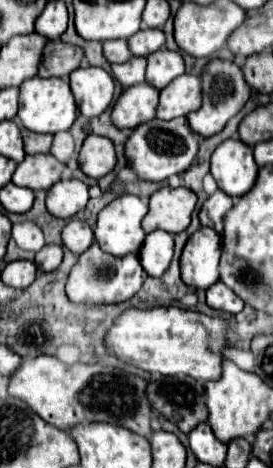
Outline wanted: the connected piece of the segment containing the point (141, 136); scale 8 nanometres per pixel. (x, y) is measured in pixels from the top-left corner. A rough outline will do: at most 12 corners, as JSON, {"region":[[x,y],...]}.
{"region":[[186,118],[148,120],[126,142],[140,180],[164,182],[194,162]]}

